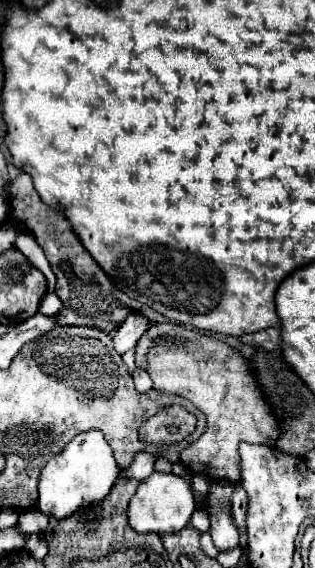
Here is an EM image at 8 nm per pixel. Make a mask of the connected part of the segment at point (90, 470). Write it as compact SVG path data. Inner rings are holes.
M89 430L73 438L57 456L53 456L39 478L39 500L37 510L45 516L55 516L57 520L65 520L81 510L87 510L99 504L115 484L121 468L117 466L111 446L103 438L99 430Z

